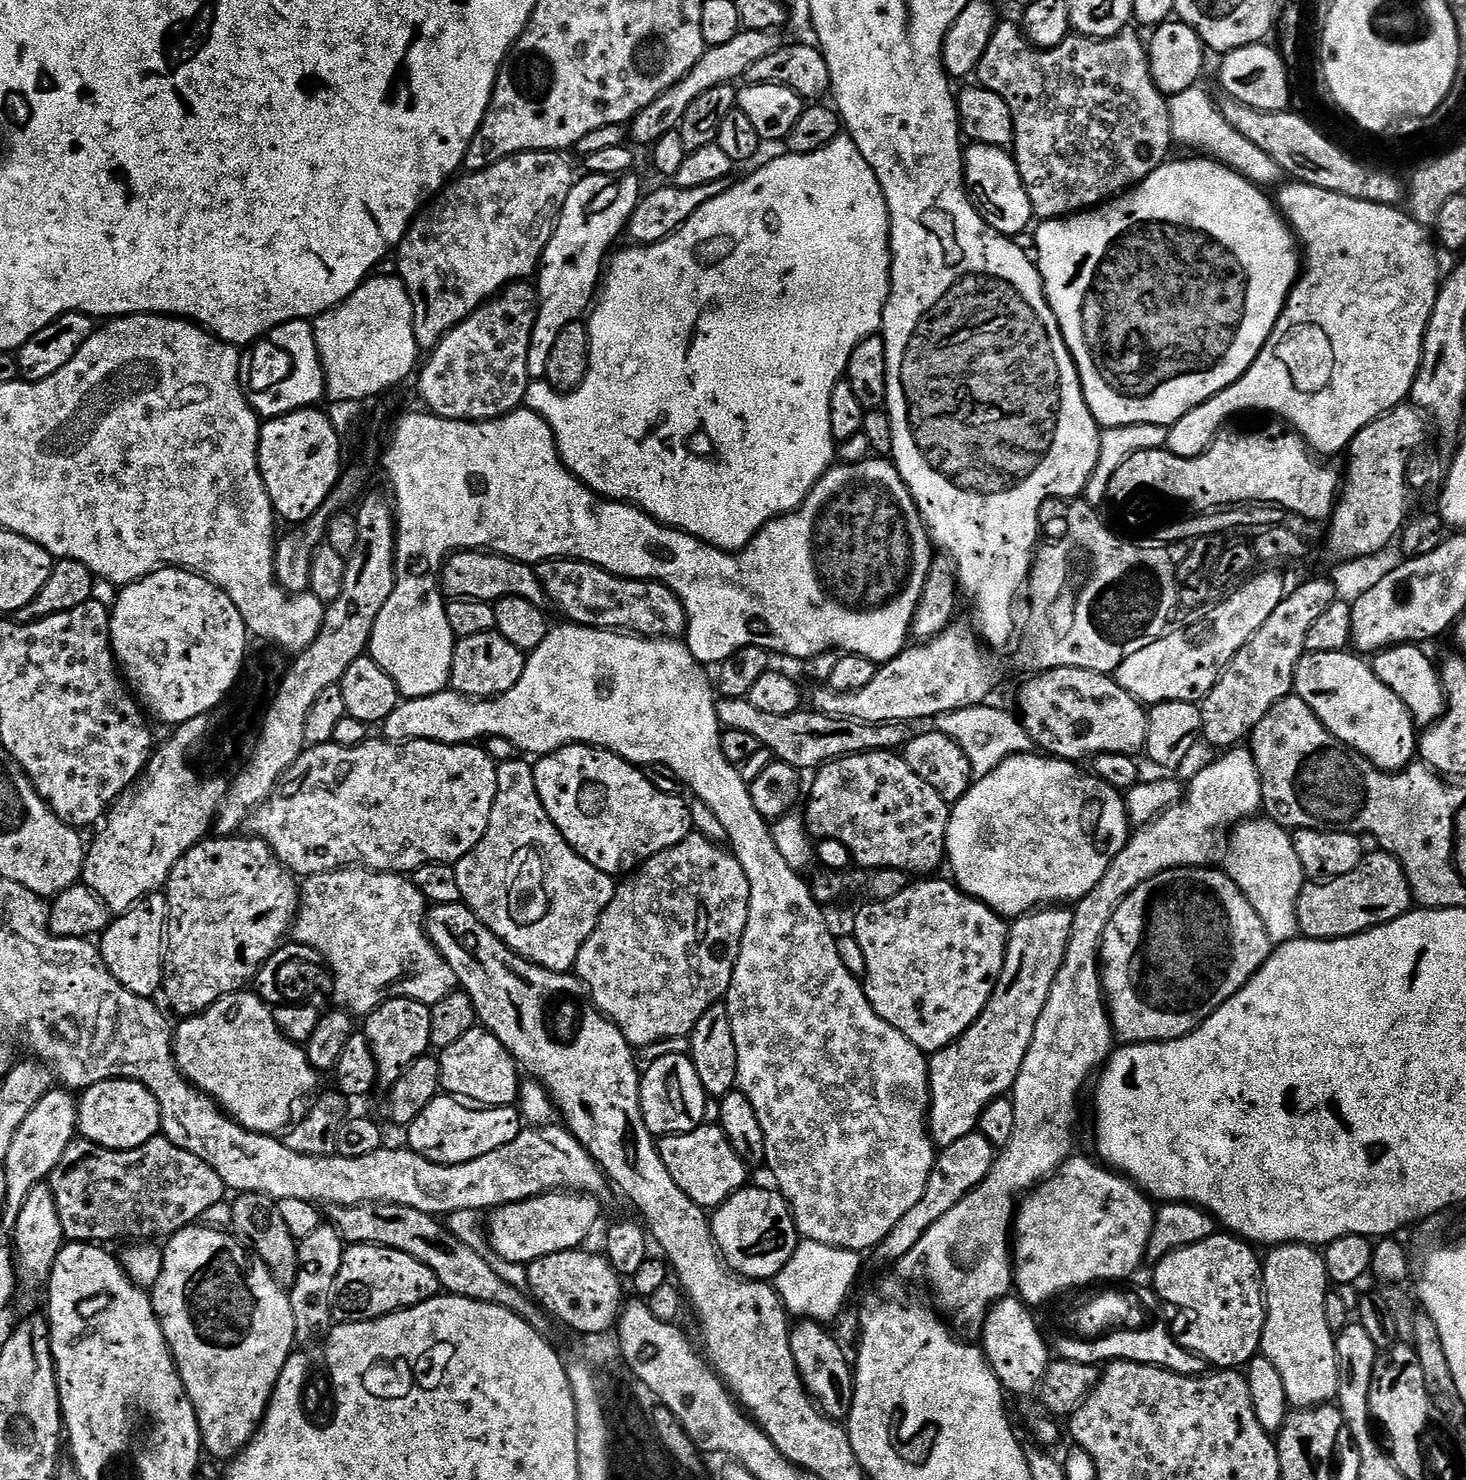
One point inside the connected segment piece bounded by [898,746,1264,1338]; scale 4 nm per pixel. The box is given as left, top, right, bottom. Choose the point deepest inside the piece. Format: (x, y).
(966, 1259)

